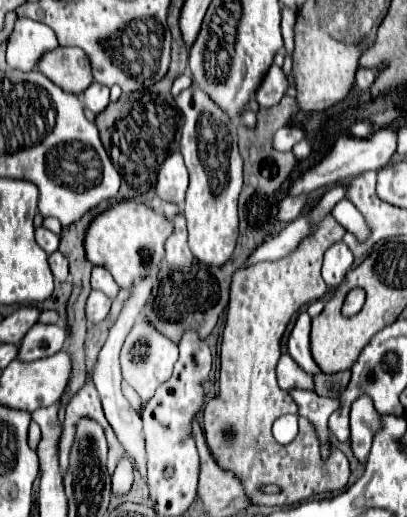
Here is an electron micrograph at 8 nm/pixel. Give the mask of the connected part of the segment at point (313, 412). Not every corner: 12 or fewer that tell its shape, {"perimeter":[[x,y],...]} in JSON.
{"perimeter":[[289,389],[299,415],[317,425],[321,456],[331,443],[327,419],[339,401],[305,389]]}

